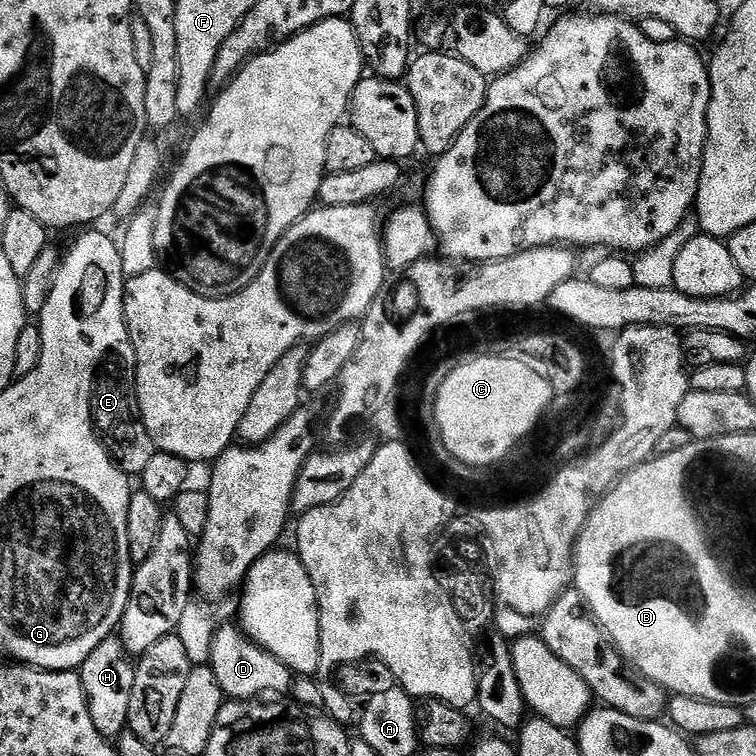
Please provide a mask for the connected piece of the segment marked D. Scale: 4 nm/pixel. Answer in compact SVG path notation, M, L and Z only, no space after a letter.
M239 627L220 628L213 634L208 644L207 663L218 678L228 700L255 701L263 692L284 692L291 689L294 674L276 656L272 656L258 645L252 643Z

